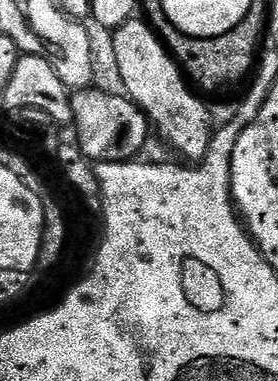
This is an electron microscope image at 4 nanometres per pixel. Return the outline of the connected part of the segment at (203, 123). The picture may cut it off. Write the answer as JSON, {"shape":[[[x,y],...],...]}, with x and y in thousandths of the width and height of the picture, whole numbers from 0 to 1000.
{"shape":[[[500,47],[450,55],[410,76],[403,94],[414,97],[399,105],[399,136],[414,144],[414,178],[442,207],[439,239],[525,299],[554,344],[561,336],[665,417],[727,423],[766,378],[759,304],[741,278],[687,244],[691,223],[615,192],[622,150],[586,108],[540,63]]]}

